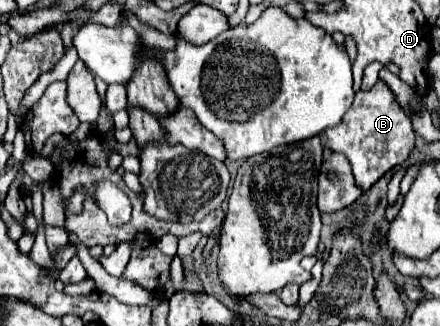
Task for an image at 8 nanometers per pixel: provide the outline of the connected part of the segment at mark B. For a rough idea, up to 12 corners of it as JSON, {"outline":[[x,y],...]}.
{"outline":[[384,80],[360,90],[326,146],[368,192],[414,150]]}

